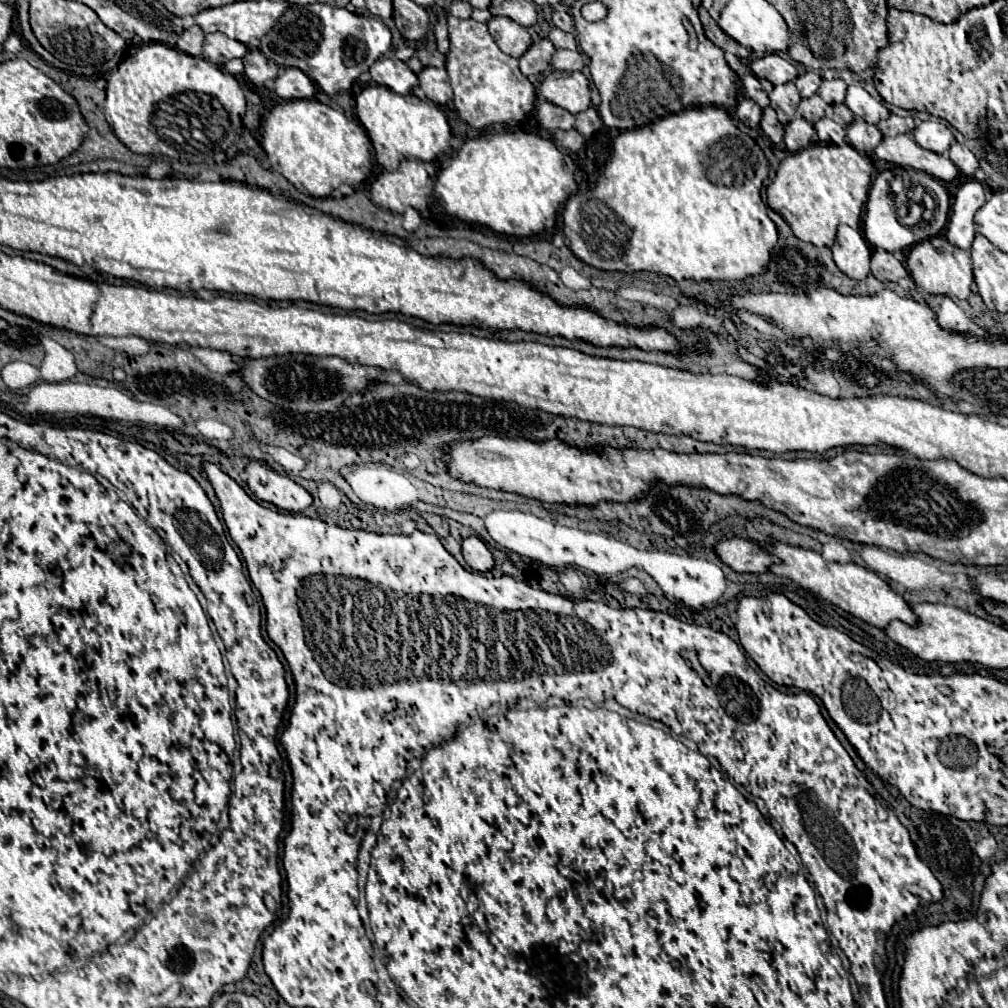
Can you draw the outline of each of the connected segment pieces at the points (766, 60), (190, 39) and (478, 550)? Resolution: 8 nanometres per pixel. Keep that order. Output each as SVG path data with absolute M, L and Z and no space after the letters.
M768 54L760 60L754 60L750 64L752 72L758 76L758 78L766 78L770 80L774 86L776 84L784 84L784 82L790 82L790 80L796 80L798 76L798 70L794 64L786 62L784 58L780 58L778 54Z
M192 26L190 30L184 30L184 34L178 40L178 48L192 56L202 56L202 44L204 44L204 32L200 26Z
M468 536L462 542L462 554L468 566L476 572L488 572L494 568L494 556L478 536Z

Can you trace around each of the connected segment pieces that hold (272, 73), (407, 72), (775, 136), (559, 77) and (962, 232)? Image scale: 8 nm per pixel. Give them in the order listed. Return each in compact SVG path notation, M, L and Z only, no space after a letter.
M250 50L242 58L242 62L244 62L244 74L256 86L262 86L268 80L274 80L278 76L278 70L280 70L280 66L276 66L276 64L270 66L268 58L260 50Z
M380 58L370 68L370 76L376 84L386 86L398 94L408 94L412 86L418 84L416 74L408 68L406 62L398 58Z
M768 106L768 108L762 112L760 128L764 130L764 134L766 134L766 136L776 144L776 146L780 146L780 144L782 144L782 138L784 138L784 126L778 122L774 108L770 108L770 106Z
M582 72L548 74L539 91L548 102L568 110L570 114L578 114L590 106L590 82Z
M968 180L962 184L962 188L956 192L954 204L952 204L952 216L946 228L946 238L950 244L970 250L974 240L974 214L986 204L986 192L984 186L978 180Z

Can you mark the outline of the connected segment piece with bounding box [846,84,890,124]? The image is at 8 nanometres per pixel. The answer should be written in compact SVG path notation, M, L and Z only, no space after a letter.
M848 86L848 94L846 94L846 106L860 118L864 118L870 124L878 124L880 120L884 120L886 116L890 116L888 108L872 98L862 86Z

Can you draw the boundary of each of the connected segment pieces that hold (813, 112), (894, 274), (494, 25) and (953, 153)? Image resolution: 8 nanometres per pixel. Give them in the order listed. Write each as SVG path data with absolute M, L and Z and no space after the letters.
M814 94L814 96L804 98L804 100L800 102L798 112L800 112L808 122L816 122L816 120L820 120L820 118L824 116L824 108L826 108L826 102L824 102L818 94Z
M876 248L872 252L872 260L870 260L870 270L878 280L890 280L896 282L898 278L906 278L908 272L904 268L904 264L890 252Z
M494 16L488 22L488 28L490 28L490 34L492 34L494 42L498 44L498 48L502 52L506 52L508 56L520 58L532 44L528 30L506 16Z
M954 142L952 146L950 146L950 160L966 174L966 176L974 176L974 172L978 170L978 160L976 160L976 156L966 148L966 146L962 146L962 144L958 144L958 142Z

